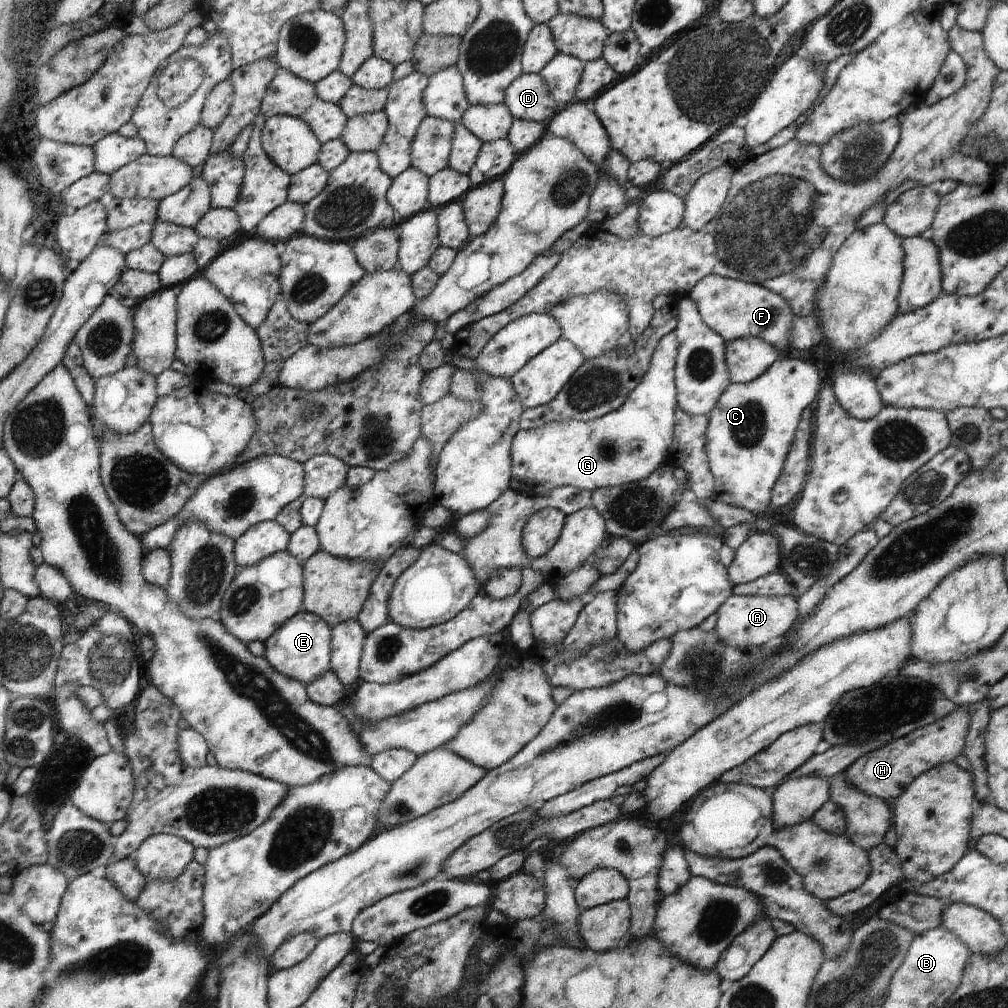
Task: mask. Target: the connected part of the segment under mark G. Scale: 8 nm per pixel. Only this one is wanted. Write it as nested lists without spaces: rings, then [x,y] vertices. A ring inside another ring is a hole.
[[[674,332],[663,336],[654,350],[650,368],[642,382],[630,392],[626,402],[617,411],[609,412],[589,421],[550,422],[535,429],[520,429],[513,438],[511,448],[512,478],[509,488],[526,496],[544,495],[560,486],[573,486],[593,492],[599,488],[612,488],[648,478],[667,459],[676,430],[677,392],[675,364],[678,356],[678,338]]]

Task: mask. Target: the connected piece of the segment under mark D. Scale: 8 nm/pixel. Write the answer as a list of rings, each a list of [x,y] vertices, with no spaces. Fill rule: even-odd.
[[[524,72],[506,89],[504,104],[515,119],[543,123],[561,107],[539,74]]]

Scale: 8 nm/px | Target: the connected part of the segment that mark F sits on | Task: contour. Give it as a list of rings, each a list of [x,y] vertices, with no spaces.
[[[709,274],[696,283],[688,296],[696,304],[704,324],[714,329],[725,341],[760,338],[776,348],[781,356],[792,349],[788,346],[788,334],[794,314],[780,294],[756,283]]]

